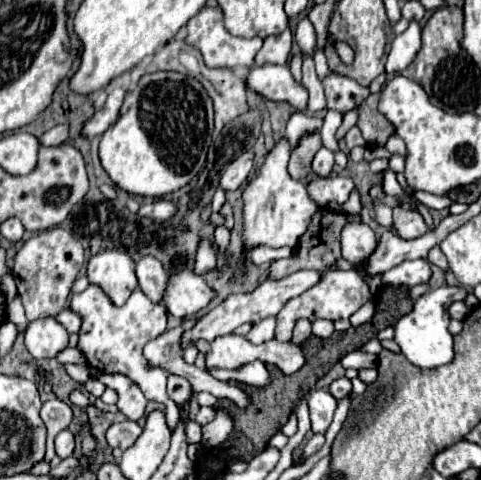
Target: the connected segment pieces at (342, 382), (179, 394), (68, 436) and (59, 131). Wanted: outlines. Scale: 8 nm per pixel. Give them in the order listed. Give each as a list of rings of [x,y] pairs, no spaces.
[[[340,378],[340,380],[334,380],[330,384],[330,394],[336,398],[336,400],[342,400],[346,396],[352,394],[352,382],[348,378]]]
[[[168,376],[168,394],[176,404],[188,402],[192,398],[190,394],[190,382],[186,382],[186,378],[178,378],[178,376]]]
[[[62,430],[58,436],[56,436],[56,454],[60,458],[68,458],[74,454],[74,446],[76,446],[76,440],[74,440],[74,434],[70,430]]]
[[[54,126],[52,130],[48,130],[42,138],[40,138],[40,144],[46,144],[46,146],[62,146],[68,138],[68,126]]]

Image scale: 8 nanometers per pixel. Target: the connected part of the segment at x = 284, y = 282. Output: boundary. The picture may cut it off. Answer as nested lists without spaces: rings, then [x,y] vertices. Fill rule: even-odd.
[[[302,270],[302,272],[288,274],[288,276],[280,278],[280,280],[266,280],[264,284],[260,284],[250,294],[230,294],[222,304],[218,304],[214,310],[210,310],[206,316],[202,316],[198,320],[198,324],[182,336],[182,348],[188,342],[196,342],[198,338],[204,338],[204,340],[212,342],[216,336],[234,332],[238,326],[242,326],[246,322],[260,322],[260,320],[264,320],[268,316],[276,316],[290,298],[296,298],[302,292],[310,290],[312,286],[316,286],[320,282],[320,278],[322,278],[322,272],[318,272],[318,270]]]

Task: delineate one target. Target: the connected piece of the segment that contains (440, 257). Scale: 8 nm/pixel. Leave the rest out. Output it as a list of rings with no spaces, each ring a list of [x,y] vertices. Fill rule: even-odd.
[[[434,248],[434,250],[430,250],[430,254],[428,254],[428,260],[432,262],[432,264],[436,264],[442,272],[448,272],[448,262],[446,262],[446,256],[442,254],[442,250],[440,248]]]

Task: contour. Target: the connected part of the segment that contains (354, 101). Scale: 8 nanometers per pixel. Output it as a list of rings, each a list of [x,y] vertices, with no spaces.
[[[330,72],[324,80],[324,90],[326,90],[326,100],[330,110],[338,110],[342,116],[354,108],[358,108],[366,98],[368,98],[368,88],[360,86],[356,80]]]

